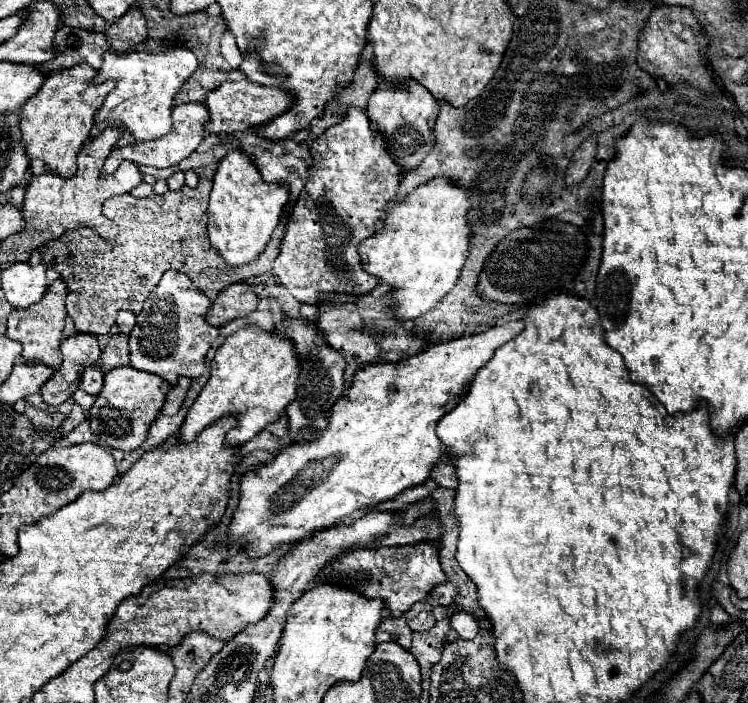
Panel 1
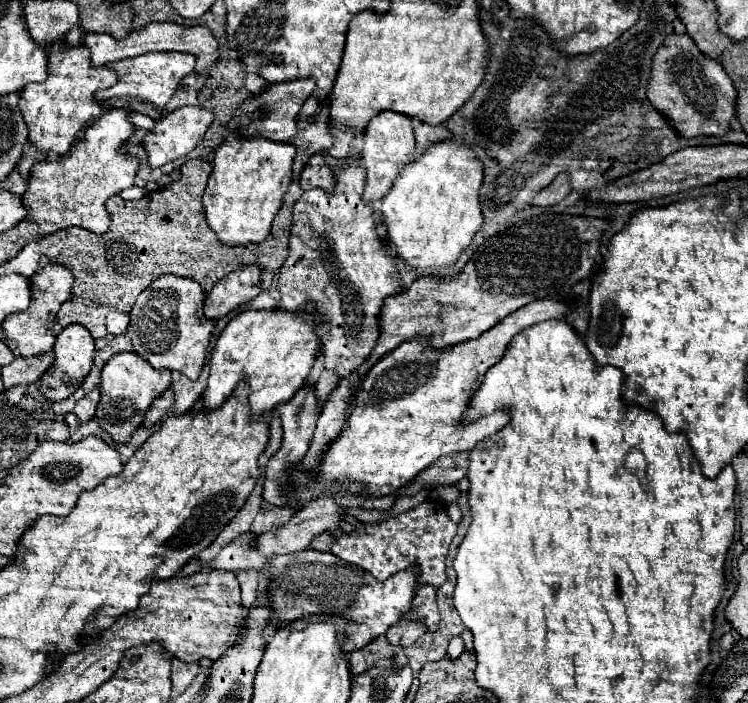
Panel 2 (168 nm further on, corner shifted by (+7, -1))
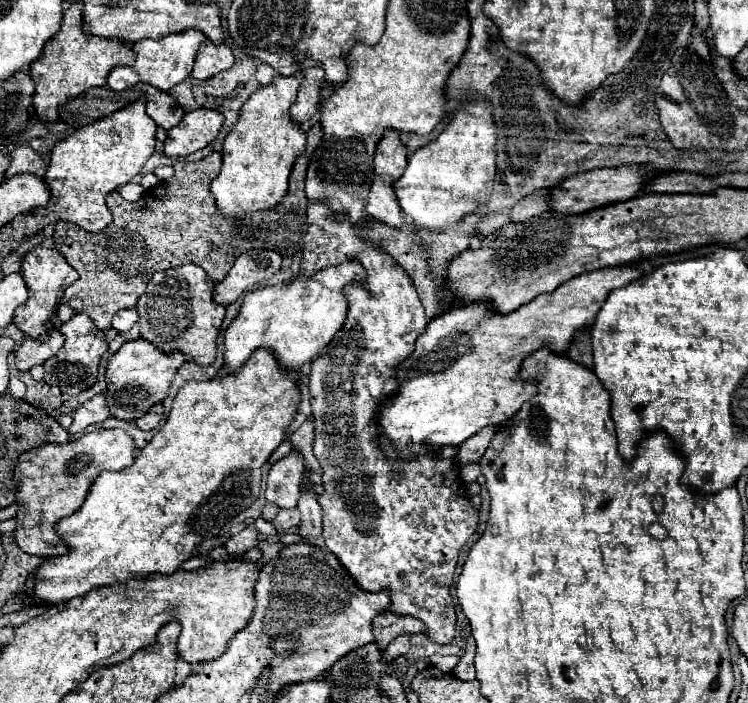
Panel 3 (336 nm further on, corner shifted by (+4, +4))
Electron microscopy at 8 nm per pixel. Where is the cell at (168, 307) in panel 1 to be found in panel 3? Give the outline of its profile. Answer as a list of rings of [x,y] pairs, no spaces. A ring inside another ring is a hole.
[[[193,262],[155,272],[137,302],[141,338],[165,352],[181,350],[199,366],[211,366],[215,362],[219,328],[225,318],[225,306],[213,302],[213,286],[211,276]]]

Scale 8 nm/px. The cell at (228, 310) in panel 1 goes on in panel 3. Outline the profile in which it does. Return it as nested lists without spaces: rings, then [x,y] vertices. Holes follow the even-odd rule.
[[[249,250],[243,252],[229,274],[215,284],[213,300],[221,306],[233,304],[239,296],[253,286],[267,282],[281,268],[281,254],[273,250]]]

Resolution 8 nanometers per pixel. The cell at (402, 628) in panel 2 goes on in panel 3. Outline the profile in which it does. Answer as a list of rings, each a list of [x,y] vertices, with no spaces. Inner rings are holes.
[[[399,636],[399,638],[395,638],[395,642],[391,642],[391,644],[385,648],[381,660],[383,660],[385,664],[391,664],[391,662],[395,662],[395,658],[405,656],[407,650],[409,650],[409,636]]]

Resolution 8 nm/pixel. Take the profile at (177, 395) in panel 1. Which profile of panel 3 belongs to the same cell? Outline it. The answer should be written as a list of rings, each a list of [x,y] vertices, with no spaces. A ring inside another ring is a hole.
[[[155,404],[145,416],[137,418],[135,424],[137,424],[141,430],[153,430],[153,428],[159,426],[161,418],[163,418],[163,406],[161,406],[161,404]]]

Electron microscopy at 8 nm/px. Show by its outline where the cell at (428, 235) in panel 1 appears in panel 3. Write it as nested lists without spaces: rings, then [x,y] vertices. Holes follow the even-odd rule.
[[[475,94],[471,102],[455,110],[451,122],[433,142],[409,156],[407,168],[393,188],[403,214],[419,222],[419,228],[439,232],[455,226],[477,204],[489,200],[497,160],[497,130],[491,112],[491,104],[481,94]],[[475,146],[481,146],[481,150]]]

